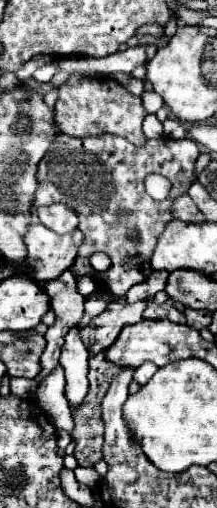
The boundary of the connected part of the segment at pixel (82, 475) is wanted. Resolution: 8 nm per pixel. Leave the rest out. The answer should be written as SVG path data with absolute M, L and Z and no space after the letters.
M76 467L74 469L74 473L76 473L76 479L80 481L80 483L84 483L84 485L88 485L90 489L94 489L102 479L100 479L100 475L94 471L94 469L86 469L86 467Z

